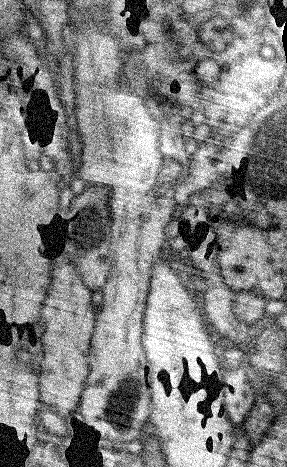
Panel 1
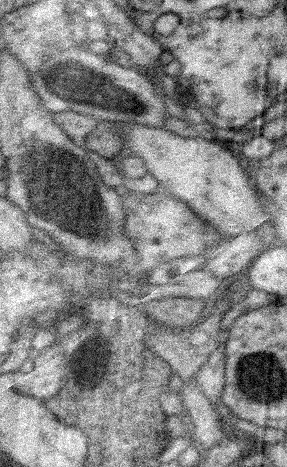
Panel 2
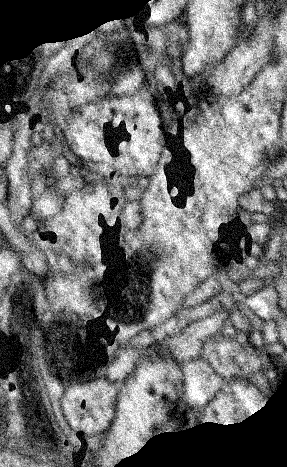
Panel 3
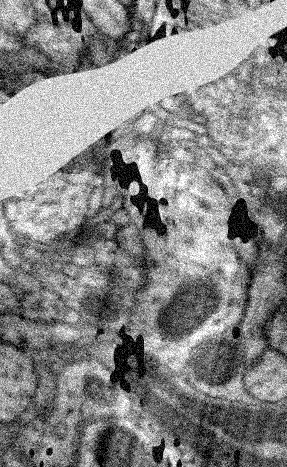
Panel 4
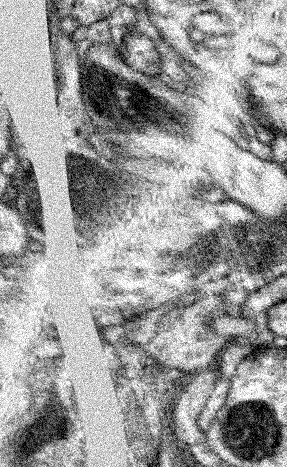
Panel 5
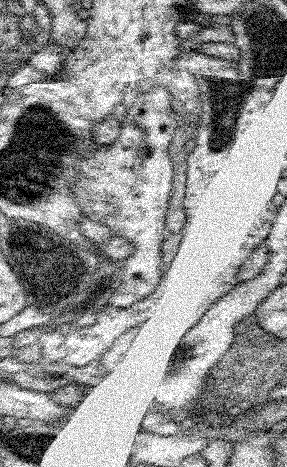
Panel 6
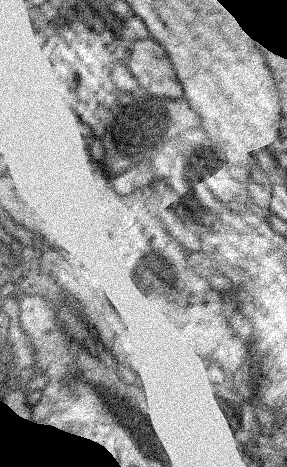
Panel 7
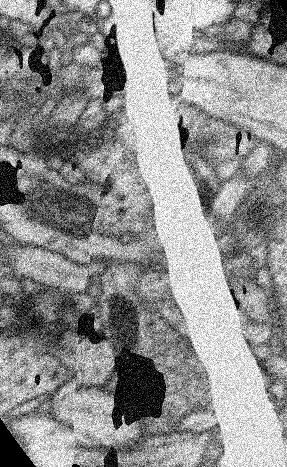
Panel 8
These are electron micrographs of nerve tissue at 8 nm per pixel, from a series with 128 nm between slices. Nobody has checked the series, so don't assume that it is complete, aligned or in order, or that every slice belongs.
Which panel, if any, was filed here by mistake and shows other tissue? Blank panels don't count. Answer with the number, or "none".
1

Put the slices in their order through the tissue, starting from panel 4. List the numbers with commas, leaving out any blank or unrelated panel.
4, 3, 6, 7, 8, 2, 5

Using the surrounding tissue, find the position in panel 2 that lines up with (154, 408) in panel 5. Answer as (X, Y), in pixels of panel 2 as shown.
(161, 371)

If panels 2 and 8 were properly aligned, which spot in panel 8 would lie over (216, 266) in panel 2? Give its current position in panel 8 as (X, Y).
(241, 190)

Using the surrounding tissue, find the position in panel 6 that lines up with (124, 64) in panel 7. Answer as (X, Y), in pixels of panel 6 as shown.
(14, 318)

